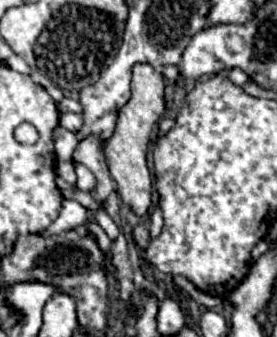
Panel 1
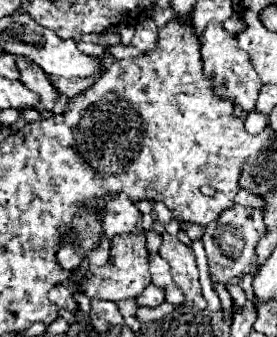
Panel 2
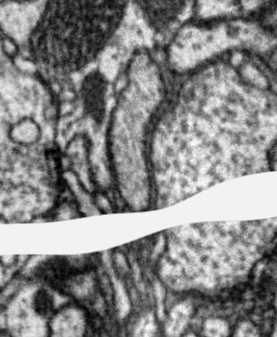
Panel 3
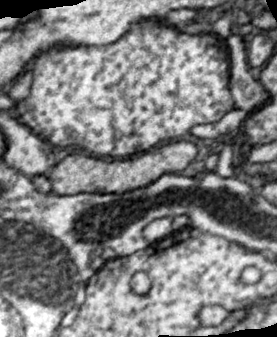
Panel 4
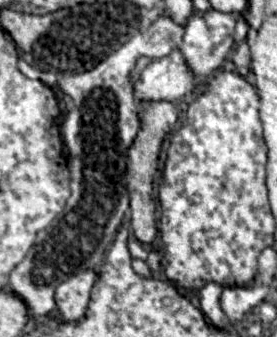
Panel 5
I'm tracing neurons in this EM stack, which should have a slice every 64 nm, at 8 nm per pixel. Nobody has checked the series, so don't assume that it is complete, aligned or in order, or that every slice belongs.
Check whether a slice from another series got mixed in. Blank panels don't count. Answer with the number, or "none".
2

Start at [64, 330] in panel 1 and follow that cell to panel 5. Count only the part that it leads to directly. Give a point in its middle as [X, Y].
[73, 296]

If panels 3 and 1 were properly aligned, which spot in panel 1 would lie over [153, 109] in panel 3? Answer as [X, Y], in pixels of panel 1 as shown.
[157, 123]

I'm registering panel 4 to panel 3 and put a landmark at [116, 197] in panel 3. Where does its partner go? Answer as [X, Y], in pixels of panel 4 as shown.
[184, 174]

